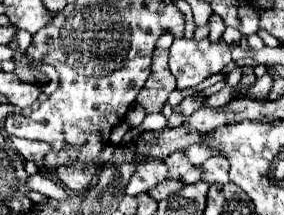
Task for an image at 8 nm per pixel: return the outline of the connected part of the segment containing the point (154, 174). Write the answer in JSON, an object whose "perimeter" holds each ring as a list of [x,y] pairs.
{"perimeter":[[[150,159],[146,163],[140,163],[140,167],[130,177],[124,193],[132,195],[132,197],[136,197],[140,193],[148,193],[154,185],[158,185],[166,179],[166,173],[168,173],[168,167],[164,167],[162,161]]]}

